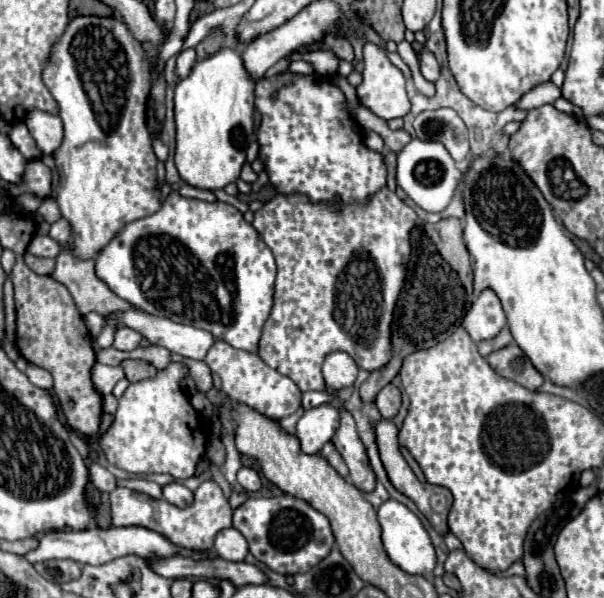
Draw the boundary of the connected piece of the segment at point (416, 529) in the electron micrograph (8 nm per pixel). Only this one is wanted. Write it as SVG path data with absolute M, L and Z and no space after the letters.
M388 499L386 503L382 503L382 507L378 509L378 521L382 527L382 545L390 561L410 575L422 575L422 577L432 575L436 567L436 551L422 521L408 507L404 507L402 503L396 503L394 499Z

